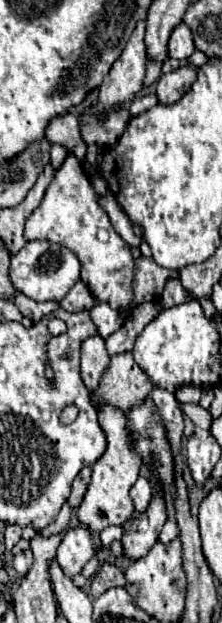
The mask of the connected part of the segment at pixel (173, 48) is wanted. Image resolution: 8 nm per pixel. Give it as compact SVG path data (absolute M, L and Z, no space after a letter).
M179 23L169 39L169 57L173 59L187 59L189 55L193 55L195 45L193 45L193 35L189 31L189 27L185 27L185 23Z

